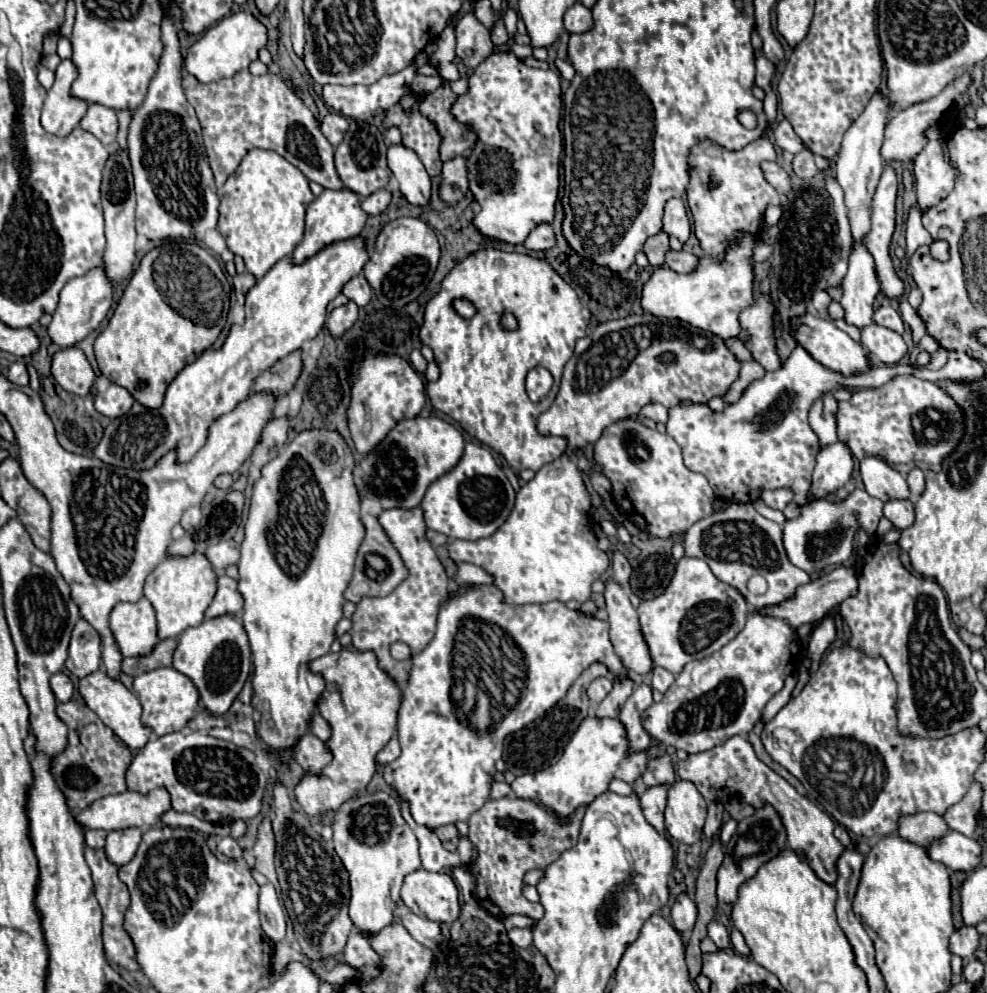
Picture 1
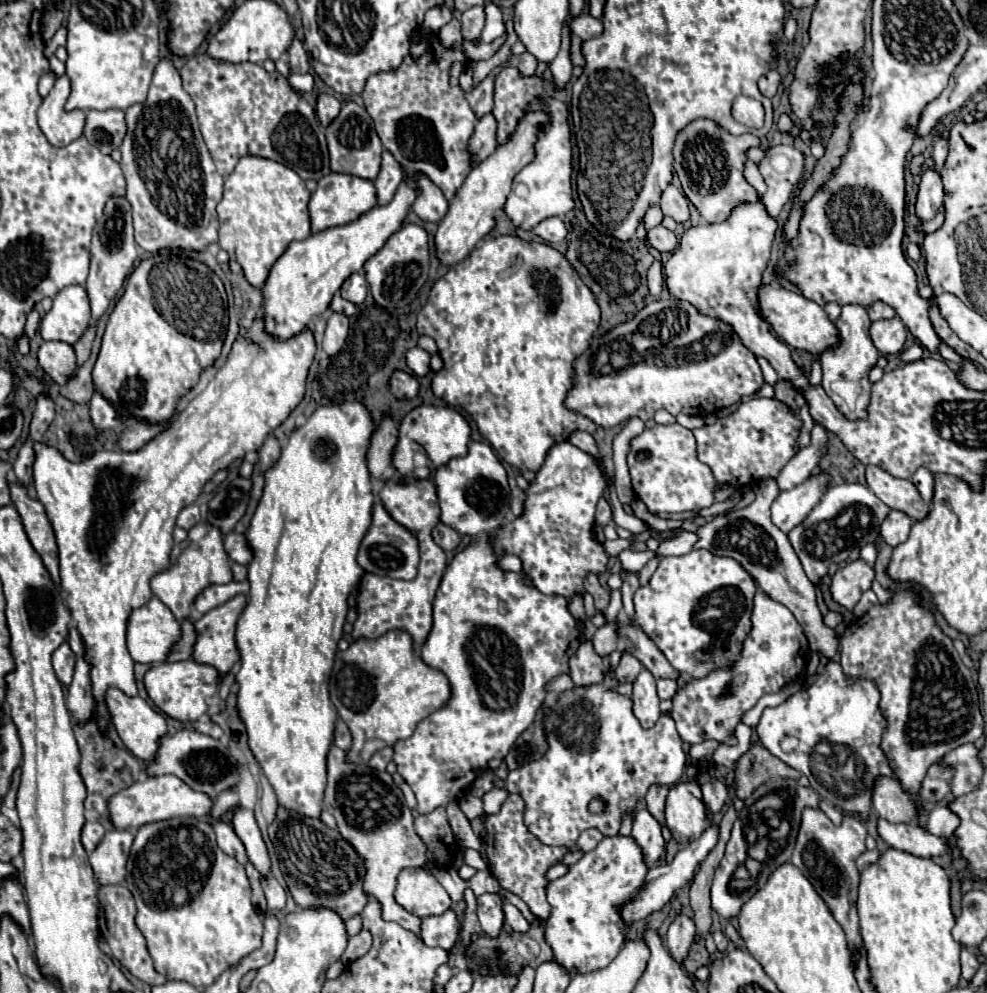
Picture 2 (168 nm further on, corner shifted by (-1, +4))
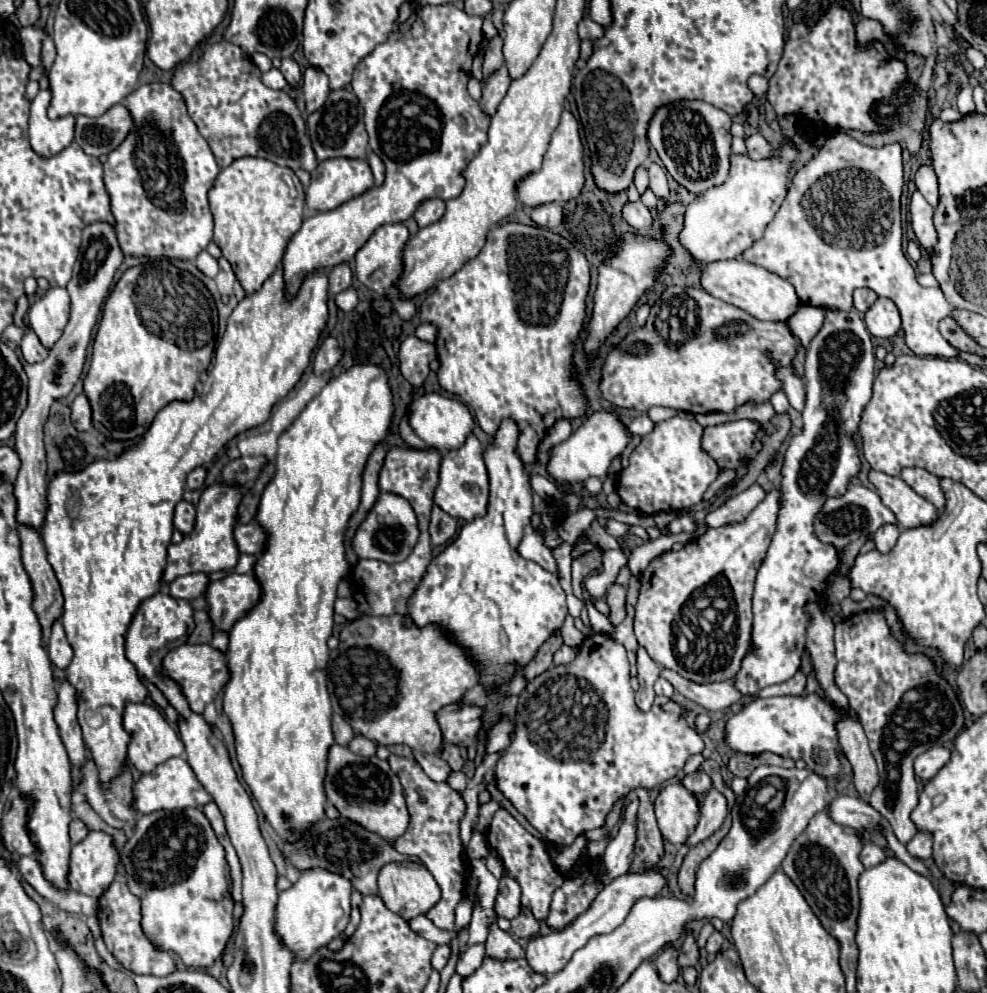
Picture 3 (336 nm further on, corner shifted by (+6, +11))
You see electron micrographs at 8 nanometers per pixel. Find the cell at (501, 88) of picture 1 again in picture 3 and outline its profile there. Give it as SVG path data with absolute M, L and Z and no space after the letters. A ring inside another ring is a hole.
M564 110L558 128L552 134L550 146L548 146L548 150L544 154L542 168L538 172L528 174L526 178L522 178L518 182L518 188L516 188L518 202L524 204L526 208L538 208L542 204L550 204L550 202L564 204L564 202L568 202L572 198L578 198L578 194L580 194L580 190L584 186L582 150L584 148L582 148L582 140L580 140L580 132L578 132L578 122L568 110Z

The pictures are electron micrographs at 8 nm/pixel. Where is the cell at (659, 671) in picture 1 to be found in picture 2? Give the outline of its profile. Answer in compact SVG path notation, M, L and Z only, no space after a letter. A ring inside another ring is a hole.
M659 679L657 689L661 699L673 699L673 695L677 693L677 683L673 683L671 679Z

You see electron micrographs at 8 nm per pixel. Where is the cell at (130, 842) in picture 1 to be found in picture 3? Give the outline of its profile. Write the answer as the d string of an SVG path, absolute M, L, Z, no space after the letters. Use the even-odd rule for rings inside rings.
M90 832L70 854L70 888L86 896L100 896L116 878L120 864L114 838L106 832Z

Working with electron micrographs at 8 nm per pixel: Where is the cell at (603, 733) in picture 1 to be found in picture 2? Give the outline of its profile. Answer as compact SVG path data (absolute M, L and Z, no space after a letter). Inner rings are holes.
M607 671L605 679L597 685L573 687L559 693L555 703L543 707L543 733L549 749L541 759L529 761L515 771L509 771L505 779L505 789L509 793L521 795L525 801L525 825L545 845L563 845L573 849L579 835L589 827L599 829L605 837L617 835L621 819L625 815L633 815L637 801L645 797L651 785L671 787L681 779L687 769L689 757L685 751L685 743L675 729L675 721L669 715L661 715L651 729L643 729L633 715L633 701L625 695L619 695L615 691L617 685L619 681L615 679L613 671ZM593 799L603 801L603 809L599 813L589 811L589 803Z

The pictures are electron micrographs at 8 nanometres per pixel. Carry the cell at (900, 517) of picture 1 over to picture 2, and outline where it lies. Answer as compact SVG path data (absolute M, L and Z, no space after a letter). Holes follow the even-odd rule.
M891 511L885 523L881 525L881 537L887 545L897 547L909 537L909 529L911 529L911 519L901 511Z

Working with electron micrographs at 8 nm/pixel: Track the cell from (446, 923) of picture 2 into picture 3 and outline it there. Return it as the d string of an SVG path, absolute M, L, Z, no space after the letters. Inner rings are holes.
M390 756L390 768L398 774L404 790L406 790L406 804L410 812L410 826L408 830L396 840L396 850L408 856L418 856L424 866L432 872L441 889L441 899L426 918L432 920L438 928L454 932L454 908L462 900L464 876L466 876L466 860L462 858L462 842L460 842L460 818L464 816L464 800L462 796L452 790L446 782L432 782L420 764L414 758L404 756Z

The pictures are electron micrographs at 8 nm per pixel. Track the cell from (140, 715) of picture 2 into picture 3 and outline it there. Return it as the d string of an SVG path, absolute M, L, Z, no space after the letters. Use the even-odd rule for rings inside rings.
M144 702L126 704L122 724L124 724L124 730L130 734L128 762L136 766L140 772L152 772L158 764L166 762L168 758L184 754L184 744L178 740L176 732L170 728L170 724L164 720L164 716L158 712L156 706L150 706Z

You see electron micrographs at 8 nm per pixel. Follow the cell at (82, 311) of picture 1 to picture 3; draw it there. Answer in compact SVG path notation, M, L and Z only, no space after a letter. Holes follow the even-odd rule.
M50 288L28 310L28 322L46 348L52 348L54 342L62 336L68 318L70 294L66 292L66 288Z

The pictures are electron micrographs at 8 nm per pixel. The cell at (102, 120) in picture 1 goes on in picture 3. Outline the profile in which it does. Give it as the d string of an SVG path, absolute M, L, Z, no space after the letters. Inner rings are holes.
M116 104L98 118L76 116L76 142L90 156L102 156L118 148L132 128L132 116L126 106Z

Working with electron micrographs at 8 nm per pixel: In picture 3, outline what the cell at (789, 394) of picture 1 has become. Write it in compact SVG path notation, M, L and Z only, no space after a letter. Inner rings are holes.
M732 420L704 428L702 450L724 470L738 470L740 462L750 462L762 450L766 430L754 420Z

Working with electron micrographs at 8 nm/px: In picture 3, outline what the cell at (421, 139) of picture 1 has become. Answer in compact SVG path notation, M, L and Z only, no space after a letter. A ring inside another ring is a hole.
M454 4L424 6L418 8L414 14L420 16L410 16L408 22L396 28L386 42L376 46L374 52L368 54L356 66L352 76L352 90L366 112L364 120L366 120L366 132L370 136L370 148L386 164L386 180L382 186L378 188L374 186L368 192L344 202L342 206L330 212L318 212L304 220L302 228L290 238L282 258L282 272L284 272L284 284L288 296L296 296L298 288L304 284L304 280L310 274L316 274L320 270L330 272L330 268L342 262L350 262L358 252L358 248L366 244L366 240L374 234L378 226L404 222L416 212L422 200L456 198L464 188L464 178L460 176L462 168L480 152L480 148L486 142L490 118L486 118L480 112L478 102L472 100L466 90L472 58L478 52L480 42L484 40L482 18L468 16L464 10L456 8ZM462 114L472 116L474 132L466 132L468 124L462 118Z

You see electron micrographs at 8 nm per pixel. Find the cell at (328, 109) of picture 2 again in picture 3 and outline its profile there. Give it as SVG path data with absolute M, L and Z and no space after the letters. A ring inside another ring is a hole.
M306 68L304 70L304 84L302 84L302 92L304 92L304 100L306 100L306 110L312 114L318 108L322 108L322 104L326 102L330 88L328 88L328 78L320 68Z

